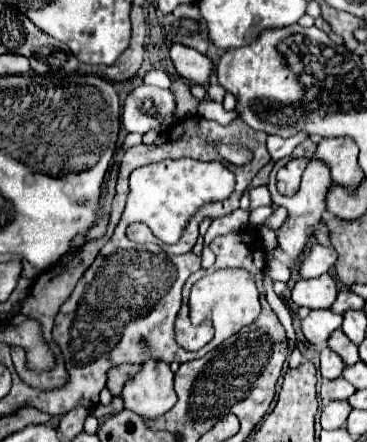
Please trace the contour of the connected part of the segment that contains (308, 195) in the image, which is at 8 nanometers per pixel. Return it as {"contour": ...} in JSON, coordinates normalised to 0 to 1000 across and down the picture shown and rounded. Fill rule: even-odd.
{"contour":[[[831,314],[826,324],[815,324],[809,328],[809,337],[798,342],[798,351],[793,355],[842,355],[847,364],[842,364],[842,373],[837,373],[837,382],[831,382],[831,391],[826,391],[826,410],[820,410],[820,423],[815,423],[815,432],[798,441],[798,446],[777,446],[777,441],[766,441],[760,432],[755,432],[755,405],[749,405],[749,391],[755,391],[755,382],[771,373],[771,364],[755,364],[749,369],[749,382],[744,382],[744,391],[738,391],[738,400],[733,400],[733,432],[738,432],[738,446],[744,446],[744,464],[766,464],[766,468],[777,468],[782,473],[782,500],[766,509],[766,518],[755,523],[755,541],[760,541],[760,559],[793,581],[793,586],[809,586],[815,581],[815,572],[831,563],[831,554],[837,554],[837,545],[842,545],[842,536],[847,536],[847,514],[853,509],[864,509],[869,500],[875,500],[875,486],[880,486],[880,477],[886,477],[886,441],[891,441],[891,428],[902,423],[902,414],[907,414],[907,405],[902,405],[902,382],[880,369],[880,364],[869,364],[869,360],[858,360],[853,351],[858,351],[858,337],[864,337],[864,328],[847,319],[847,314]]]}

